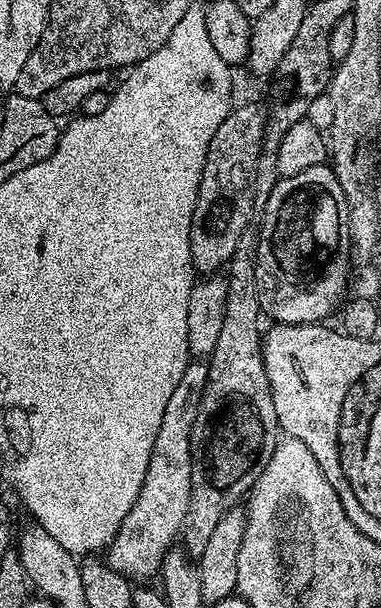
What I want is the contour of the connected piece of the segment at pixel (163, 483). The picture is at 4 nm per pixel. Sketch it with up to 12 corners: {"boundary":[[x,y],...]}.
{"boundary":[[207,362],[164,407],[142,490],[105,550],[131,582],[161,570],[190,498]]}

